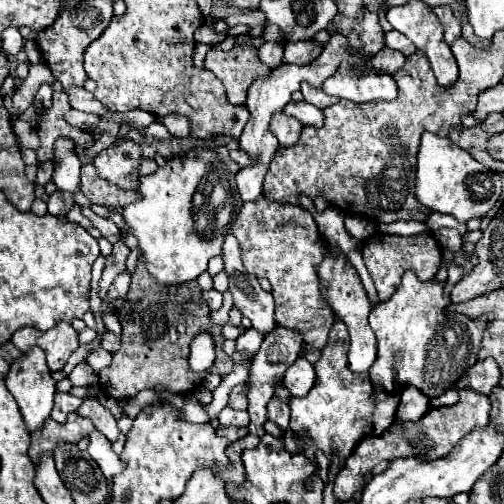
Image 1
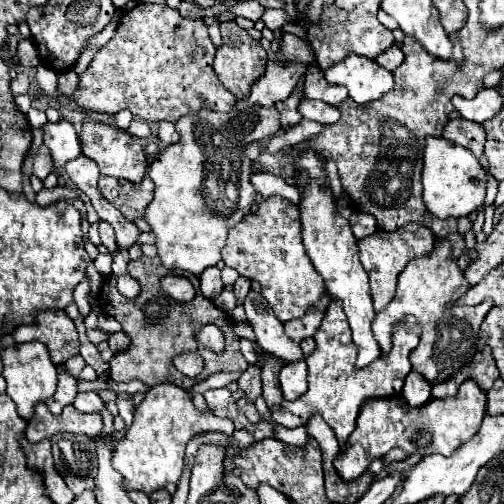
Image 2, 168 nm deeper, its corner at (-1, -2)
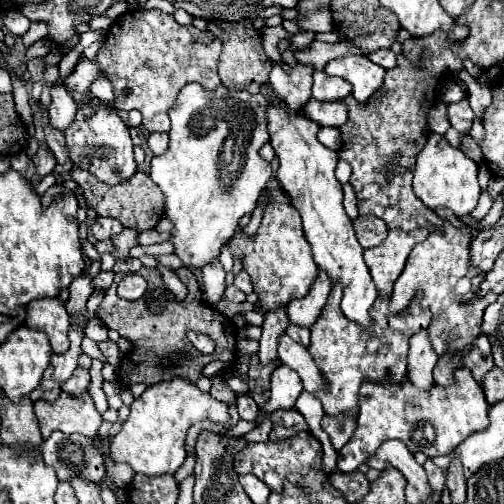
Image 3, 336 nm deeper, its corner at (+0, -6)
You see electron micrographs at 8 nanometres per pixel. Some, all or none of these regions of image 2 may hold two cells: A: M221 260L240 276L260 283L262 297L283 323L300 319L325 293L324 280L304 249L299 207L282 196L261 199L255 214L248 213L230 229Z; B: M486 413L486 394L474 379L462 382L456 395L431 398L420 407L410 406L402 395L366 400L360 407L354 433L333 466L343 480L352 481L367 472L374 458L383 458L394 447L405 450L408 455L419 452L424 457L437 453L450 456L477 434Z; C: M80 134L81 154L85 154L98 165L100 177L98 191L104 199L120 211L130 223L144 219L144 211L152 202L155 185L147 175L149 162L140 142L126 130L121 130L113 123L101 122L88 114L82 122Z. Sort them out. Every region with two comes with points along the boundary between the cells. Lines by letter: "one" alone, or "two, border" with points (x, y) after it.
A: one
B: one
C: two, border (101, 175), (109, 175), (134, 182), (140, 181), (147, 175)

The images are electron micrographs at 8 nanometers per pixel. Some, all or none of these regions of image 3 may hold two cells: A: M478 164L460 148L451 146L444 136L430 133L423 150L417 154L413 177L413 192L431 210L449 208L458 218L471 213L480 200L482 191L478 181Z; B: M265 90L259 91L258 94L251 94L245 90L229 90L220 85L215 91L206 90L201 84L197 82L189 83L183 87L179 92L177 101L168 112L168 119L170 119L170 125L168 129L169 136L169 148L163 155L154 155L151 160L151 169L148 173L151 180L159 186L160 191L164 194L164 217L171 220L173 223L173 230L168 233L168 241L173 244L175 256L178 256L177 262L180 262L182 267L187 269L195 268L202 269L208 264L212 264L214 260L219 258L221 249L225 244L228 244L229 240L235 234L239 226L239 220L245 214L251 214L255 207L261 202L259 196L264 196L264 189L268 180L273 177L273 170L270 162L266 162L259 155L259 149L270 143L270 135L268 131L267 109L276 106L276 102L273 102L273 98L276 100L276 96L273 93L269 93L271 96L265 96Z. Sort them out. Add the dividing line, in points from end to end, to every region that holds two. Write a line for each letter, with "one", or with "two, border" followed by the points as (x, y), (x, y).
A: one
B: one

